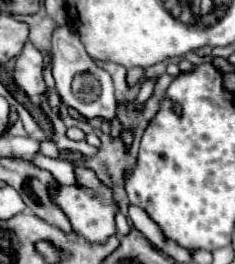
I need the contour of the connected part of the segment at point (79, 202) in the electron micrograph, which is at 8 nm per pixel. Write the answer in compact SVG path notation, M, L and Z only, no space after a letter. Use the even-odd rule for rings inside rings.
M76 168L74 170L80 188L76 186L60 186L58 190L50 190L52 200L66 212L70 218L70 224L74 228L74 234L70 238L84 238L88 242L106 242L114 234L114 214L116 214L116 202L112 200L112 190L102 186L92 170L86 168Z

